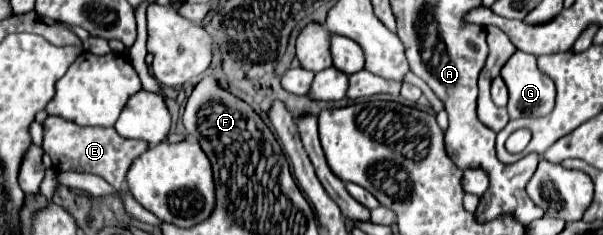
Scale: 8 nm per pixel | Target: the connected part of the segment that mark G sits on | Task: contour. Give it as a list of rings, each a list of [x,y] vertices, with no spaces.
[[[516,51],[506,65],[502,67],[502,79],[510,91],[508,99],[508,115],[510,119],[520,119],[520,117],[546,117],[554,109],[554,99],[556,99],[556,87],[554,81],[550,81],[548,75],[544,75],[538,65],[536,57],[524,51]]]

